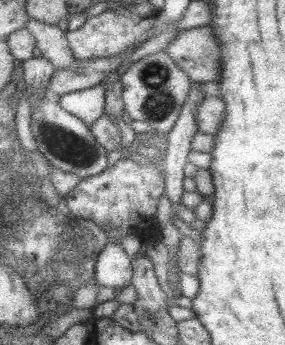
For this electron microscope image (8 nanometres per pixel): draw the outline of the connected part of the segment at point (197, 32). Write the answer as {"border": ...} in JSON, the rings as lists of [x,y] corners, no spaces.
{"border":[[[207,24],[188,30],[180,30],[180,34],[171,39],[171,43],[164,51],[187,74],[191,81],[203,83],[218,80],[221,71],[221,54],[218,45],[219,39],[213,36],[211,26]]]}

